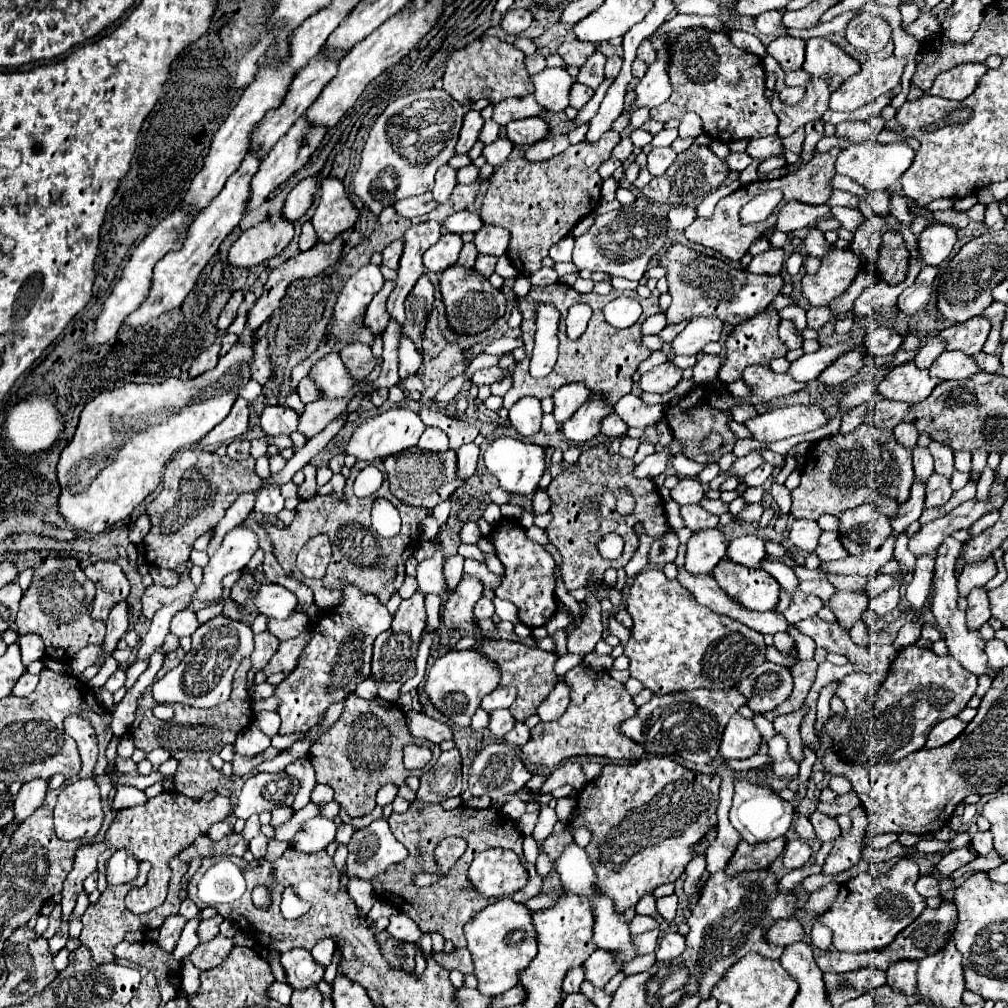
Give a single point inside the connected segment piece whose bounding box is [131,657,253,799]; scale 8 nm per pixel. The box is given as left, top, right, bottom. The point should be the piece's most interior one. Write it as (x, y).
(194, 735)

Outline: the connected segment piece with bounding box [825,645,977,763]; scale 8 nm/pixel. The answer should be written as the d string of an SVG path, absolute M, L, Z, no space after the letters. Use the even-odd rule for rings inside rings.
M905 647L891 663L889 675L877 691L873 711L847 719L833 715L827 723L827 735L833 739L837 753L851 763L889 763L907 757L925 747L933 725L955 717L975 695L977 675L965 671L957 659L933 653L927 647Z

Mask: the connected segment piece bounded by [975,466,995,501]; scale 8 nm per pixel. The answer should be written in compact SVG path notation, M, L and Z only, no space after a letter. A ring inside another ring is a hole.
M986 466L981 473L978 485L977 485L977 493L975 499L977 501L983 501L987 499L989 494L989 489L994 481L995 472L991 470L988 466Z

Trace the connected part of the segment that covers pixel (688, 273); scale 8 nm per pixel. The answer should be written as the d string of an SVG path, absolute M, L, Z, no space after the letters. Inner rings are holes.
M671 245L667 253L663 253L659 265L667 269L669 293L673 297L669 309L665 311L669 323L679 323L683 319L695 317L717 317L725 323L739 325L761 313L783 289L781 277L753 275L739 267L731 267L721 259L695 253L685 245Z

